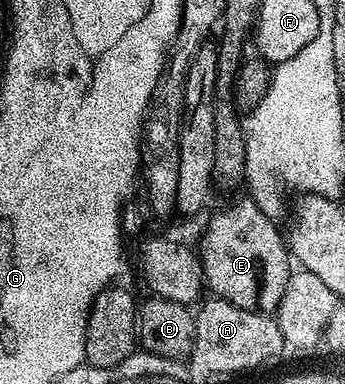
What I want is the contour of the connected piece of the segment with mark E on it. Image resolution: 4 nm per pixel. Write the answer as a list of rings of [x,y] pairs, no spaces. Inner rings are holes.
[[[235,197],[235,202],[224,207],[206,226],[200,249],[202,277],[213,297],[236,304],[236,308],[273,315],[284,296],[284,288],[288,288],[292,255],[283,231],[281,234],[274,227],[275,219],[268,217],[253,198],[240,197]]]

